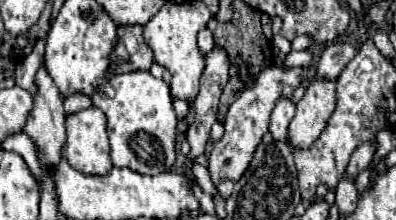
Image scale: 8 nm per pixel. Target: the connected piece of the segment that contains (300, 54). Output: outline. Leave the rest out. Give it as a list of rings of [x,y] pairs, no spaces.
[[[309,49],[305,51],[291,51],[287,57],[285,57],[285,65],[287,67],[311,67],[313,65],[313,53]]]

